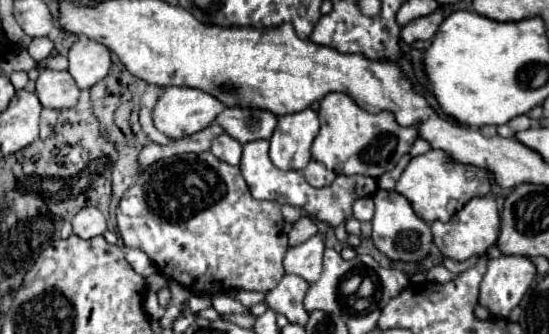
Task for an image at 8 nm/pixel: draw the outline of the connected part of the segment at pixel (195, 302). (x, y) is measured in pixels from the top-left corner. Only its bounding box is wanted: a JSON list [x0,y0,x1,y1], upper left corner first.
[188,295,212,313]

